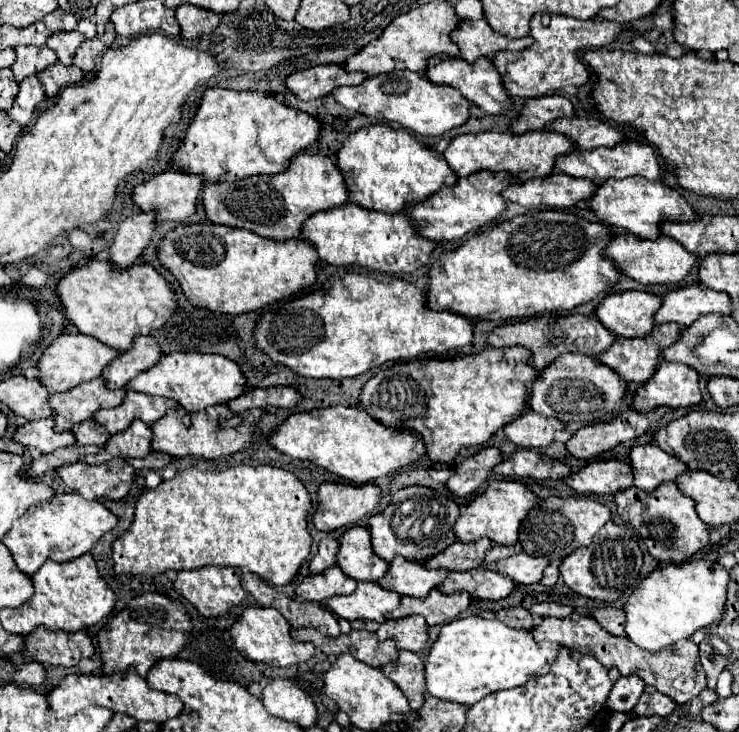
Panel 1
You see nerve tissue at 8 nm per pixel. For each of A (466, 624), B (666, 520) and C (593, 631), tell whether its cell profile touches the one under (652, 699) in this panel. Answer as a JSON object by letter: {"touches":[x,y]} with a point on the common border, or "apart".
{"A":"apart","B":"apart","C":{"touches":[664,694]}}

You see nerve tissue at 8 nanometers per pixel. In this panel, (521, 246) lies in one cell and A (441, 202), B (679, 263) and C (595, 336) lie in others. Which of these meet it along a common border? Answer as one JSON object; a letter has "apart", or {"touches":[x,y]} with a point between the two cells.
{"A":{"touches":[479,230]},"B":{"touches":[611,258]},"C":{"touches":[534,316]}}

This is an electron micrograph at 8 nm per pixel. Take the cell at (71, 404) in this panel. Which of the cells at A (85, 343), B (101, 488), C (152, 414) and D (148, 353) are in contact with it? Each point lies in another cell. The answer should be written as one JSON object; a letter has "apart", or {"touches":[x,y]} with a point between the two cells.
{"A":{"touches":[75,386]},"B":"apart","C":{"touches":[112,407]},"D":{"touches":[108,387]}}

